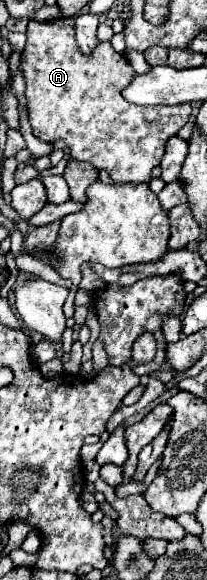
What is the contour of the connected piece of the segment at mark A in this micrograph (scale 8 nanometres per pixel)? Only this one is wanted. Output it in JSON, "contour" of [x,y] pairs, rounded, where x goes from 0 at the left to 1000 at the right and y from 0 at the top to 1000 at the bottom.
{"contour":[[[362,29],[140,36],[111,98],[111,126],[130,140],[121,167],[159,233],[227,247],[304,240],[333,250],[353,274],[449,281],[449,288],[517,295],[556,316],[720,316],[739,288],[778,281],[807,240],[826,233],[855,233],[923,202],[913,178],[836,184],[671,184],[604,174],[585,164],[585,150],[623,147],[643,116],[623,112],[604,95],[546,88],[536,78],[478,78],[449,95],[401,95],[362,71]]]}

